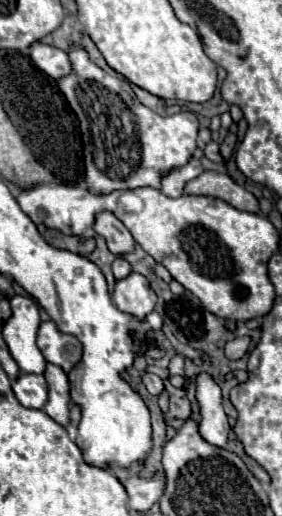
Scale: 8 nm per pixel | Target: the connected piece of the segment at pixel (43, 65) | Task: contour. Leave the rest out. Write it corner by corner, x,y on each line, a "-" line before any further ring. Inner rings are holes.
40,41
30,45
30,59
34,61
34,65
40,71
50,75
52,79
60,79
60,77
68,75
68,69
72,69
66,51
46,45
46,43
40,43

